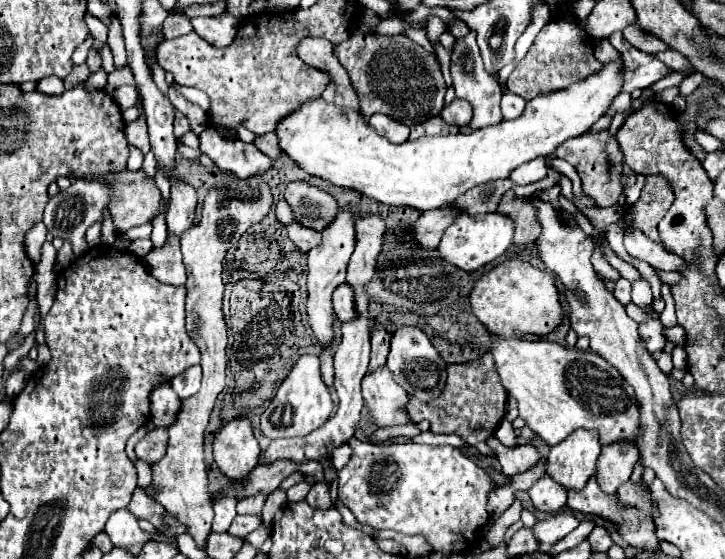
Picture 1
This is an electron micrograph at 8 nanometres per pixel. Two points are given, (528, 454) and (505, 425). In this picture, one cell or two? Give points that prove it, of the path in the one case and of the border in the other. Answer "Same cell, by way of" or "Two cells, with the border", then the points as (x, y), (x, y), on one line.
Two cells, with the border (495, 434), (496, 437), (498, 437), (498, 439), (508, 447), (515, 447), (518, 443)

